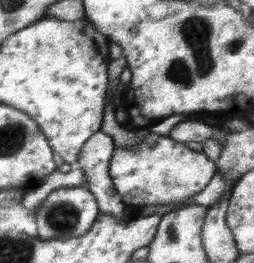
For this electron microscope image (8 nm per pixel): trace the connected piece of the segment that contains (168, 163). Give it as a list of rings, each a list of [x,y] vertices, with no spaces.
[[[153,133],[147,134],[138,145],[115,145],[108,168],[117,194],[126,206],[135,208],[182,204],[201,192],[217,170],[218,166],[204,151],[193,151],[187,143]]]

